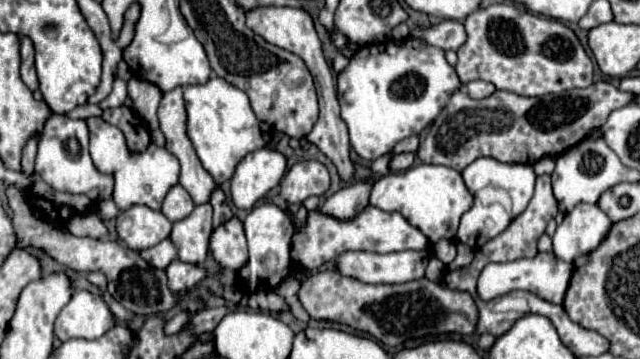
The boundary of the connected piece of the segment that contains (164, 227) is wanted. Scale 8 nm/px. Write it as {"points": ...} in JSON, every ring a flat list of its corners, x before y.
{"points":[[135,205,117,215,117,235,135,251,143,251,167,239,171,227,173,223,161,211,153,211,143,205]]}

